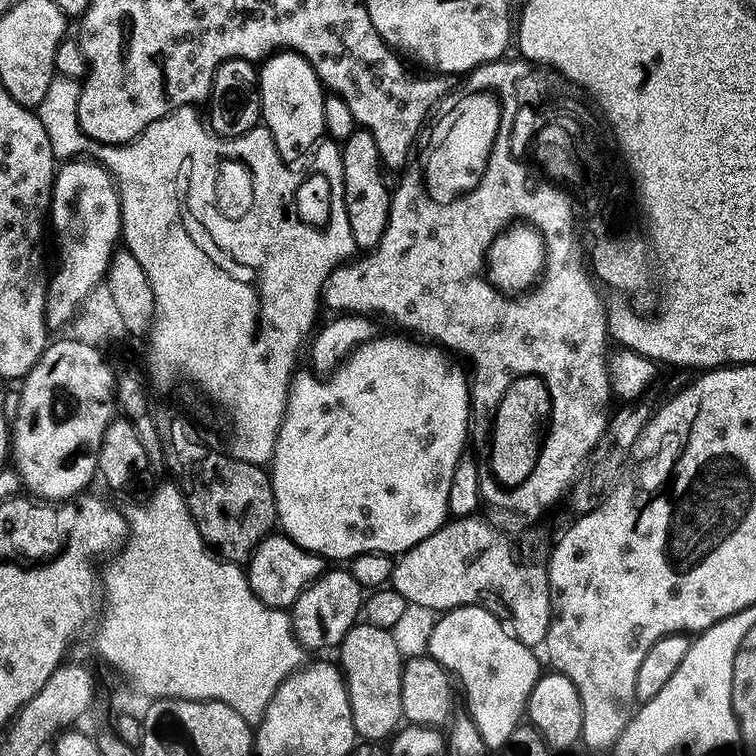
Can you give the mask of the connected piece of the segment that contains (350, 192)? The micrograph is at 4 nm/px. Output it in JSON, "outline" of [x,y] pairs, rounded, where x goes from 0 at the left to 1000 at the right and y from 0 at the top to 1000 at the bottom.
{"outline":[[[478,169],[454,189],[451,201],[454,204],[455,266],[459,270],[464,304],[468,306],[472,324],[478,329],[491,331],[497,327],[500,313],[509,308],[517,275],[517,255],[515,249],[511,249],[503,228],[504,208],[492,176]]]}

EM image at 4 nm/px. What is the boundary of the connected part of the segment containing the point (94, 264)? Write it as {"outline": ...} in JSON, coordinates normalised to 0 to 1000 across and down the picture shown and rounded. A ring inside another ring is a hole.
{"outline":[[[101,209],[86,216],[75,226],[74,245],[69,249],[66,302],[67,306],[69,302],[74,306],[74,323],[79,327],[79,356],[75,357],[74,365],[71,360],[63,378],[63,431],[69,437],[85,433],[89,435],[106,415],[106,409],[119,394],[120,386],[139,374],[139,365],[143,362],[149,339],[155,335],[156,324],[161,317],[164,300],[159,287],[159,257],[153,239],[136,217],[118,212]],[[111,279],[138,280],[139,296],[132,291],[111,291]]]}

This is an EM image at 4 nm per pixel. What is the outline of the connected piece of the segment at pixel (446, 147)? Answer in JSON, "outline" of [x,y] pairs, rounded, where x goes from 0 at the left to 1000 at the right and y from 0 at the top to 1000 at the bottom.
{"outline":[[[644,120],[615,126],[591,152],[571,180],[571,197],[561,217],[563,253],[579,266],[603,265],[626,254],[638,241],[659,177],[661,134]]]}

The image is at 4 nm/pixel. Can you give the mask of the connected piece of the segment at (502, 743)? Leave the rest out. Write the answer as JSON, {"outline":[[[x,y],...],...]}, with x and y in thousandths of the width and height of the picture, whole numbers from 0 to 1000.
{"outline":[[[638,803],[603,804],[578,819],[567,847],[567,868],[581,876],[614,910],[619,935],[618,943],[626,952],[647,993],[669,989],[677,980],[680,968],[694,951],[701,918],[714,901],[720,886],[714,884],[713,868],[705,858],[685,849],[675,831],[656,813]]]}

